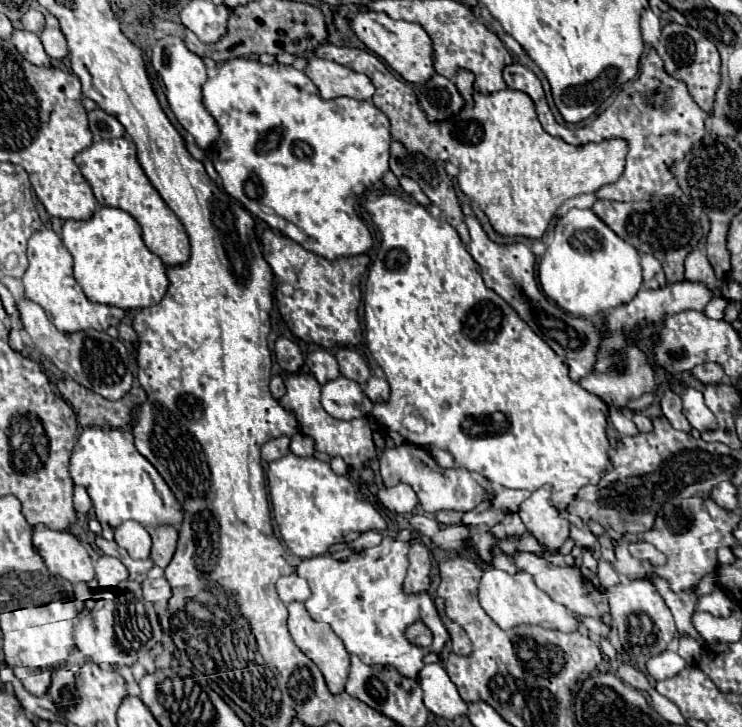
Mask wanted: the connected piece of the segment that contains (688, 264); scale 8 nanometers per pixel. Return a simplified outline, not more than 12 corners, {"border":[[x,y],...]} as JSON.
{"border":[[700,250],[684,260],[684,280],[700,282],[720,298],[722,282]]}

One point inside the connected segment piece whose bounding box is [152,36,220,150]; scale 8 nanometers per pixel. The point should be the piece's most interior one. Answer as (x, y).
(182, 73)

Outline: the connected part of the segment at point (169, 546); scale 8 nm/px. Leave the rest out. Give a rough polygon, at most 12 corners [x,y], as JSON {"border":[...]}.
{"border":[[174,526],[148,528],[152,560],[166,568],[176,552]]}

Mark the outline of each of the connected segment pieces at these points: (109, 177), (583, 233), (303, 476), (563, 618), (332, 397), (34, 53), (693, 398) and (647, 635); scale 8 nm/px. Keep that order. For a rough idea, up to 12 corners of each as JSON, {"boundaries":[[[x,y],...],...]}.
{"boundaries":[[[128,136],[94,142],[76,164],[102,206],[128,212],[172,268],[188,234],[146,178]],[[570,208],[538,264],[542,292],[592,318],[642,286],[636,248]],[[270,462],[274,521],[300,558],[384,530],[346,476]],[[488,568],[478,596],[502,630],[538,624],[572,632],[578,620],[526,572]],[[344,376],[322,386],[322,406],[340,420],[364,418],[372,402]],[[16,30],[12,42],[36,66],[52,66],[42,42],[28,30]],[[696,388],[682,394],[682,412],[696,430],[716,430],[716,418]],[[628,580],[608,590],[622,650],[662,654],[676,636],[654,584]]]}

